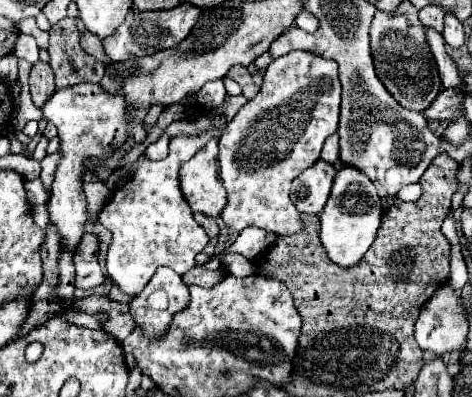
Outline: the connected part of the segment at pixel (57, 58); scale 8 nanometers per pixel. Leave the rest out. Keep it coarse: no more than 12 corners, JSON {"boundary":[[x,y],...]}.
{"boundary":[[74,18],[50,30],[56,88],[100,82],[104,64],[80,48]]}

